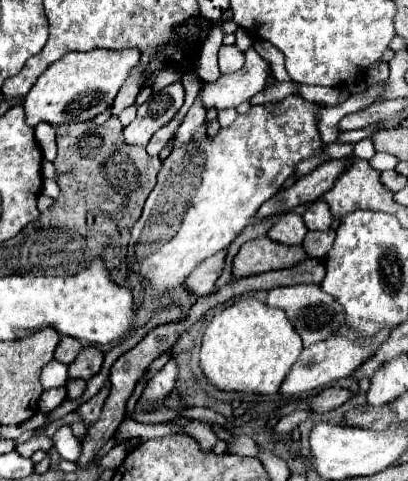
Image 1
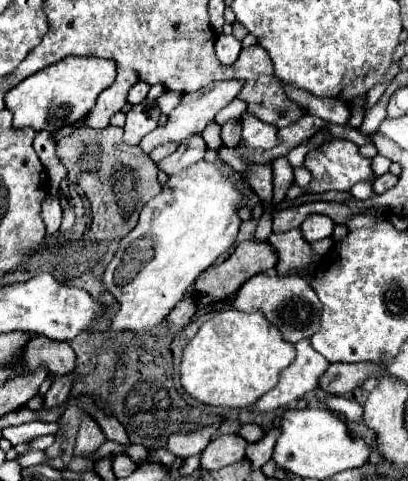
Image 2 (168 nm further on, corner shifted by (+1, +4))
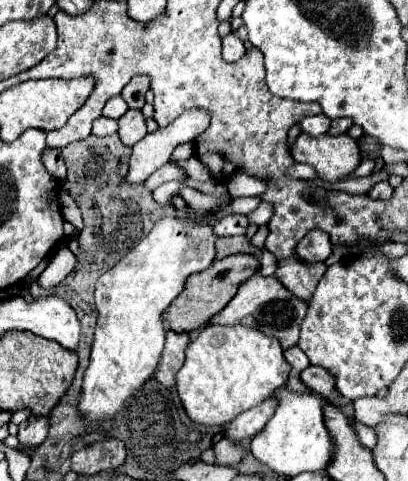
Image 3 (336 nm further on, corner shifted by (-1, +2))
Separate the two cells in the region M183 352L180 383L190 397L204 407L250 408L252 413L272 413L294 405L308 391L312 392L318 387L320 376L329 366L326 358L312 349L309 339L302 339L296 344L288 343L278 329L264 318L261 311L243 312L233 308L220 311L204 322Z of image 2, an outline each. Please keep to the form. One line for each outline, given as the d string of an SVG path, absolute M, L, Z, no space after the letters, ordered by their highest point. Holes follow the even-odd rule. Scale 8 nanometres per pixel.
M233 308L216 313L204 322L196 336L184 347L180 361L180 383L190 397L204 407L228 409L251 408L262 395L276 387L282 370L290 366L296 357L294 344L282 338L278 329L268 322L261 311L243 312Z
M309 339L294 344L296 357L294 362L279 375L276 387L267 391L256 403L251 405L252 413L272 413L294 405L308 391L318 387L320 376L326 372L329 363L321 353L310 346Z

